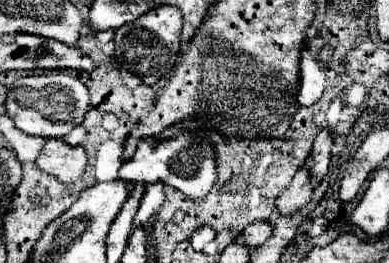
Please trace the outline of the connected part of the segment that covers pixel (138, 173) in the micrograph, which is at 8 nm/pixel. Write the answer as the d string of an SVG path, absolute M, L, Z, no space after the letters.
M182 131L172 139L164 141L138 141L138 149L132 161L126 161L120 167L120 179L132 183L166 183L178 191L182 191L188 199L202 199L210 193L218 179L216 167L216 149L200 131Z

